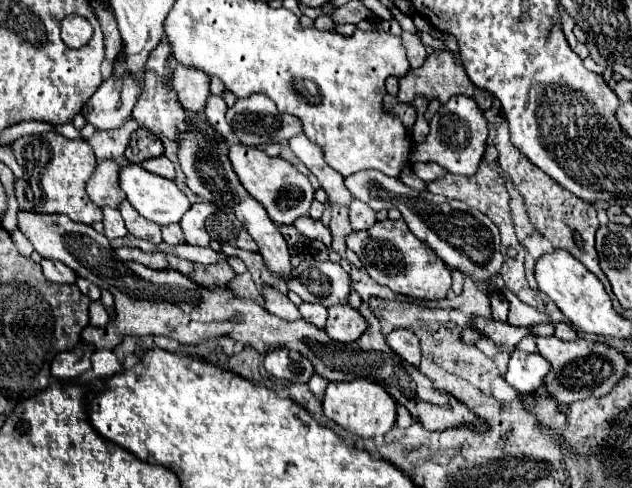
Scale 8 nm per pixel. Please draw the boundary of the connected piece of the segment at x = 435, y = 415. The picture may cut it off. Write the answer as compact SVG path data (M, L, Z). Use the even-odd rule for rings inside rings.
M18 212L18 228L34 244L34 250L40 252L44 258L62 260L78 276L84 276L92 284L108 288L112 292L116 306L114 320L106 324L104 330L88 326L82 332L82 340L92 342L96 350L114 350L124 336L156 334L168 336L180 344L200 344L210 336L230 336L234 342L256 348L260 354L266 354L276 348L300 352L314 364L316 374L330 382L350 382L356 378L376 382L398 404L402 404L412 414L412 418L424 426L424 430L448 430L460 426L486 430L486 422L480 420L468 406L452 398L448 392L434 388L434 384L418 368L414 368L388 348L384 336L380 334L378 318L364 302L358 310L370 324L368 332L352 344L342 344L332 340L324 330L318 330L306 320L286 322L278 316L272 316L254 300L236 296L228 286L204 288L176 270L150 270L140 262L120 260L104 234L98 234L92 226L74 222L64 214Z

